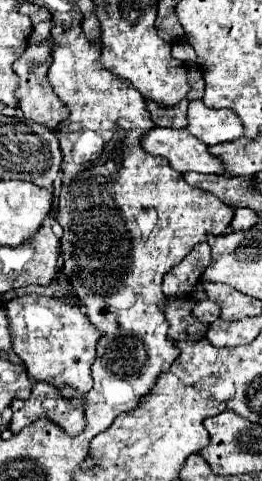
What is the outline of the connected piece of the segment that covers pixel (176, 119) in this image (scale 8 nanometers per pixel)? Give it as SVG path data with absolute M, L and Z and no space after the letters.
M188 99L180 101L174 107L160 107L154 101L148 101L148 109L150 109L152 121L158 127L176 127L176 129L182 129L184 127L186 109L188 109Z

